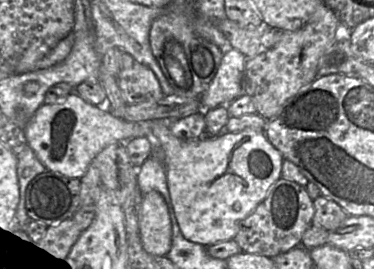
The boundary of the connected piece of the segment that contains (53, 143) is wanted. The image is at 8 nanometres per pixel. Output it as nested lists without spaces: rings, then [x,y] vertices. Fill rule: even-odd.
[[[73,91],[66,98],[55,104],[44,103],[41,105],[26,125],[25,137],[27,144],[47,171],[60,173],[68,178],[81,179],[97,155],[111,144],[126,143],[130,139],[137,137],[147,137],[152,145],[156,147],[152,136],[152,131],[156,124],[157,122],[128,122],[119,119],[114,117],[105,106],[94,106]]]

